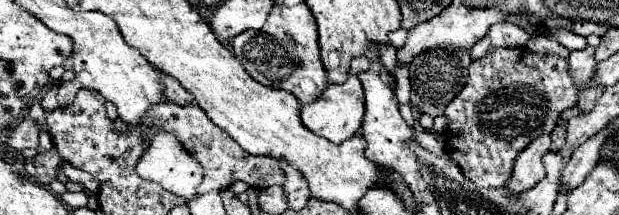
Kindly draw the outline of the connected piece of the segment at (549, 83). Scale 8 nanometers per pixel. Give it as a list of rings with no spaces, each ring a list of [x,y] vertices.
[[[526,47],[496,49],[482,59],[476,59],[468,67],[468,81],[464,89],[448,103],[446,117],[448,129],[444,135],[446,151],[460,165],[462,173],[478,187],[506,187],[512,167],[520,151],[538,135],[552,133],[558,117],[564,109],[574,107],[578,101],[576,87],[568,75],[568,63],[562,57],[542,57]]]

